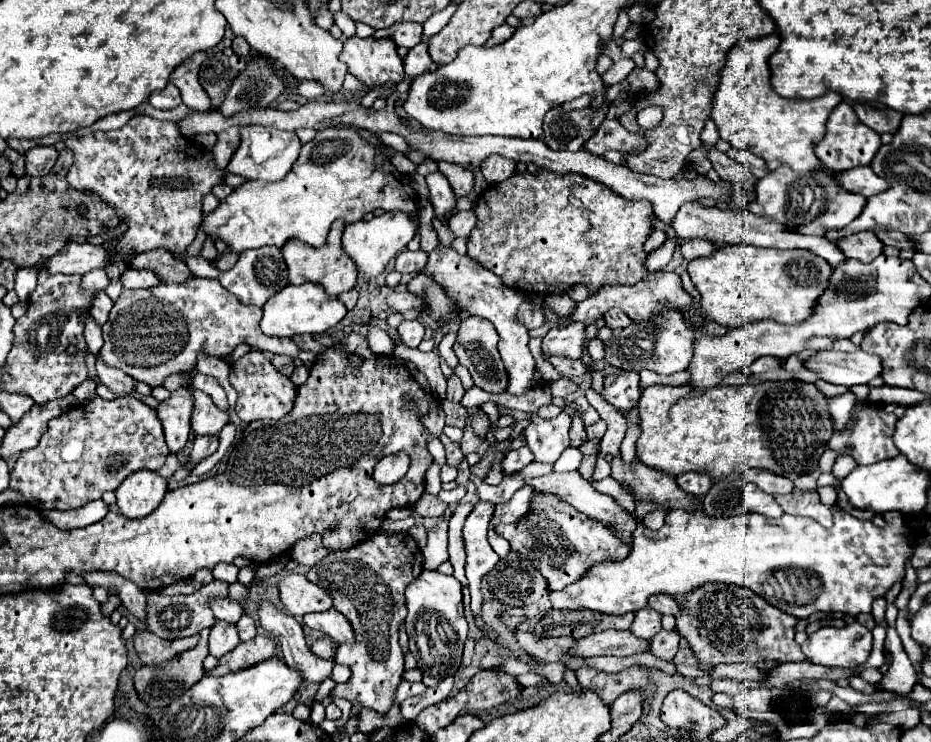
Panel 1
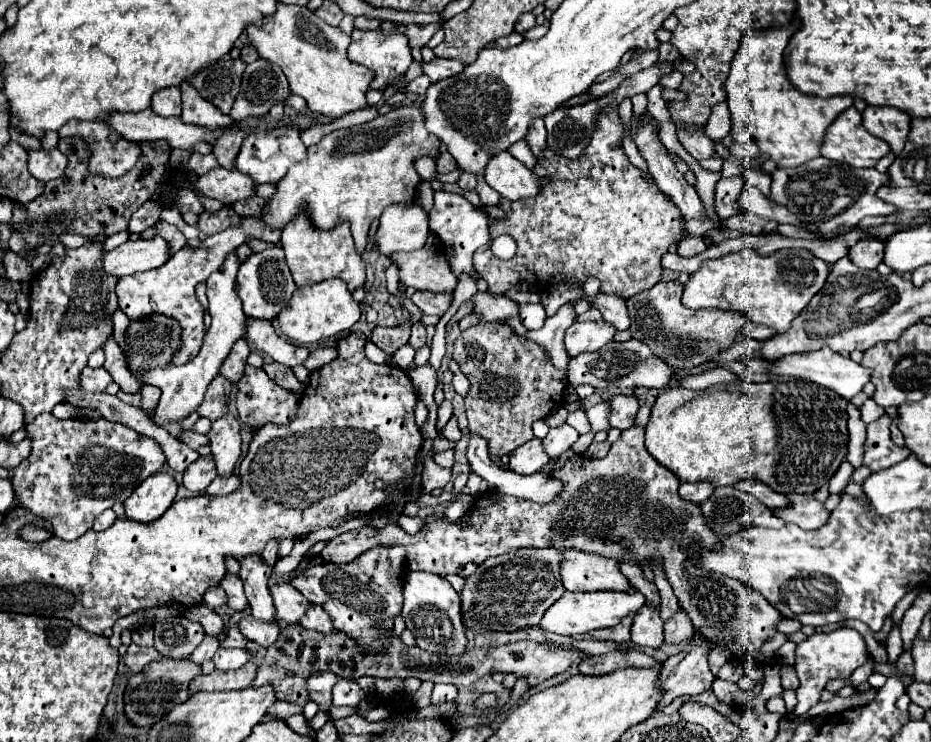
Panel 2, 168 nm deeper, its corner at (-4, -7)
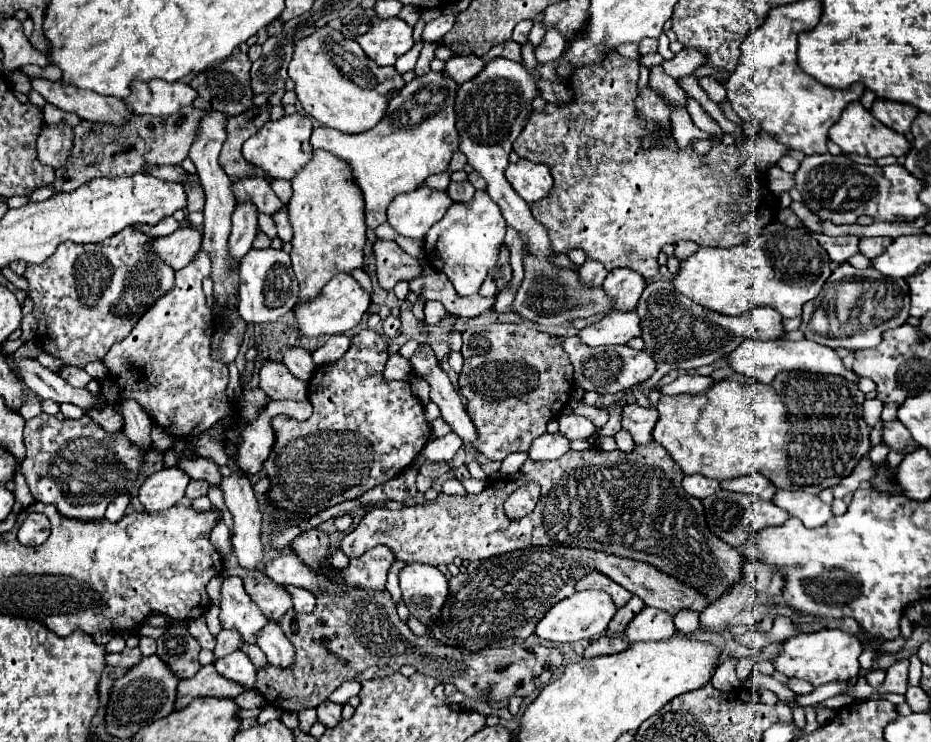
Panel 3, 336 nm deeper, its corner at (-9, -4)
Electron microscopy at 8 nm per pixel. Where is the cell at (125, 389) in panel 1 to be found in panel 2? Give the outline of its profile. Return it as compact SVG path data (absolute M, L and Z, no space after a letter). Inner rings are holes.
M85 367L85 373L81 373L81 387L89 393L103 393L109 383L113 383L113 377L105 367Z

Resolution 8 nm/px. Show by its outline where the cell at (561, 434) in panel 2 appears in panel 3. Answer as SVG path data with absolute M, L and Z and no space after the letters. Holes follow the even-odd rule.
M560 416L560 434L564 434L568 440L576 440L576 438L588 438L594 432L594 424L590 422L590 418L586 416Z

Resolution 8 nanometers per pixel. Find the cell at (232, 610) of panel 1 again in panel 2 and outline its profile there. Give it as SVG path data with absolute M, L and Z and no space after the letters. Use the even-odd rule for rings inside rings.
M245 615L245 617L237 623L237 627L239 627L239 631L241 631L247 639L253 639L253 641L265 645L265 647L269 647L269 645L277 639L277 635L279 635L279 625L277 625L277 623L269 625L269 623L265 623L265 621L257 621L253 615Z

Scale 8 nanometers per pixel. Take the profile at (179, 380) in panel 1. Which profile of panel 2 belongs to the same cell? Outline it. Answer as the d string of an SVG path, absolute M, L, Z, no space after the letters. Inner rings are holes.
M143 385L141 389L142 401L141 409L145 411L151 411L154 409L160 399L161 390L152 385Z

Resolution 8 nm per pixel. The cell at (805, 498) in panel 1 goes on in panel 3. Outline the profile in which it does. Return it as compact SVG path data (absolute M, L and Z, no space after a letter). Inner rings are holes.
M778 490L772 498L772 502L780 508L784 508L790 516L796 516L802 520L806 528L818 528L826 524L832 518L832 510L828 504L824 504L818 496L806 494L806 492L790 492L790 490Z

